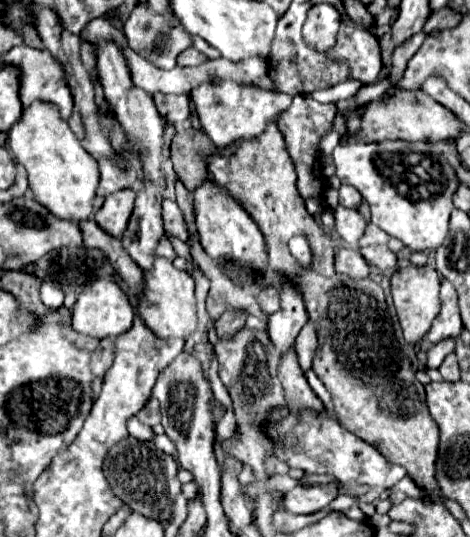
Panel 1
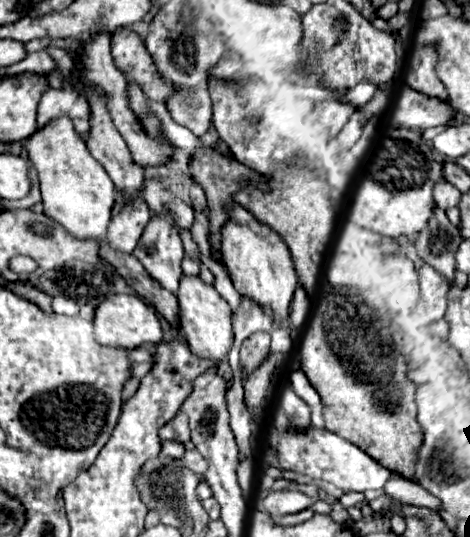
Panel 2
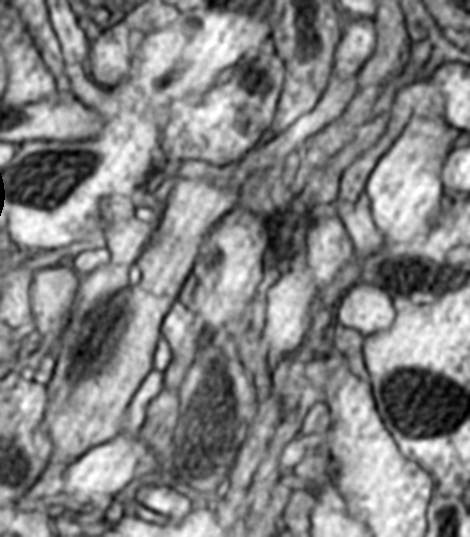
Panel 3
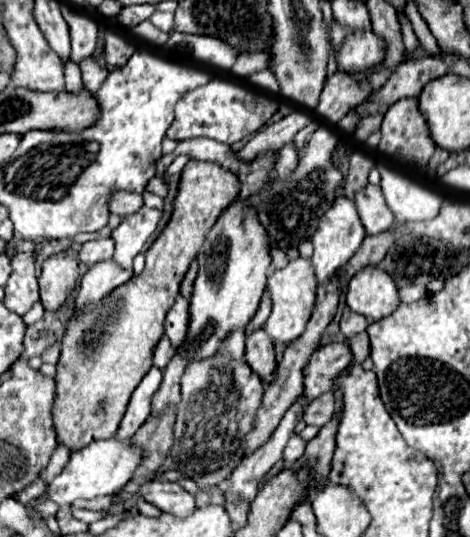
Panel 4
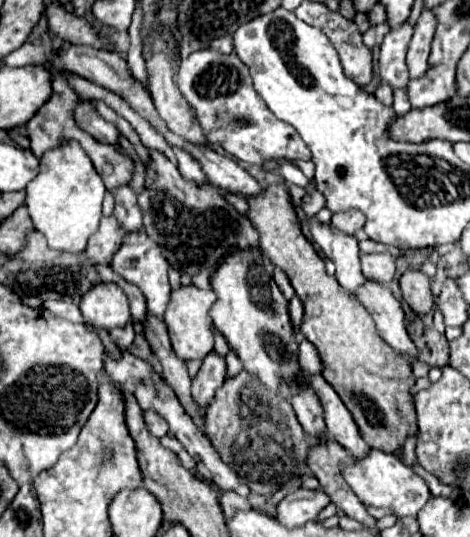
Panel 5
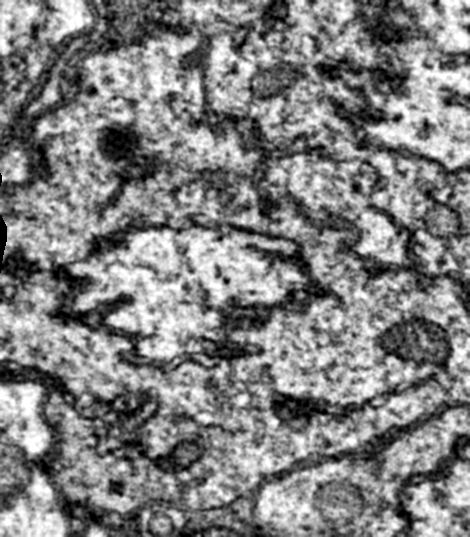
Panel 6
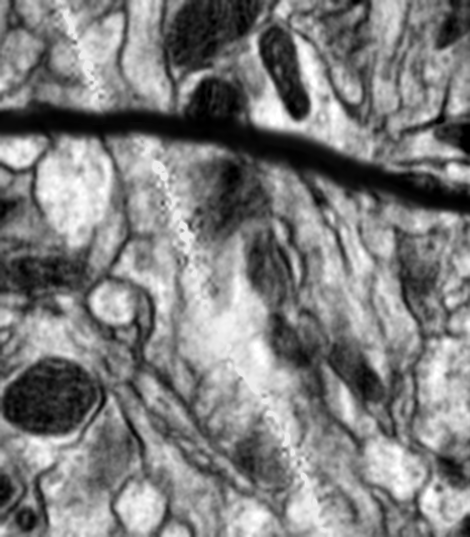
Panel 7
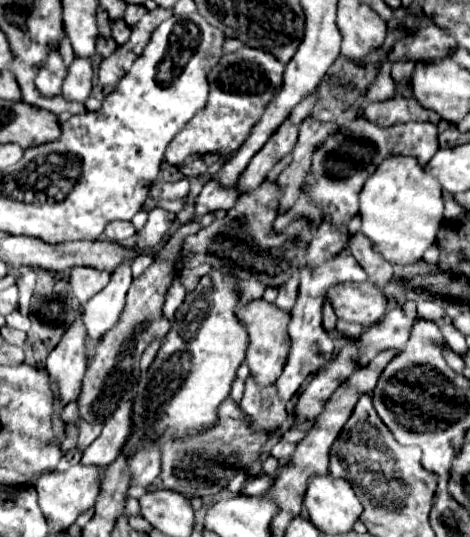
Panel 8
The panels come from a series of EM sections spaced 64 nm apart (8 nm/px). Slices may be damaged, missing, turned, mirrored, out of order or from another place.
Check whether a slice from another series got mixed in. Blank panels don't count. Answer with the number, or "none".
6

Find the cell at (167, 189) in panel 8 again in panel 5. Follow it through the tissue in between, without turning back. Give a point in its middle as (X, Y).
(314, 201)

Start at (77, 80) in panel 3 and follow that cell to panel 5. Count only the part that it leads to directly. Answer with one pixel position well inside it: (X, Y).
(384, 95)

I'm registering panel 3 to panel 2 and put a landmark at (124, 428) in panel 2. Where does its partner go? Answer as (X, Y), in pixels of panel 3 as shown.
(370, 415)

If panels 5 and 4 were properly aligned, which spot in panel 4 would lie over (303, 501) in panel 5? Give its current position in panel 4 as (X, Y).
(168, 496)

